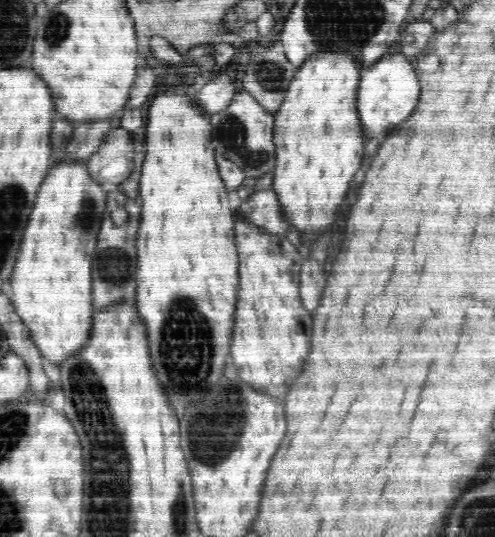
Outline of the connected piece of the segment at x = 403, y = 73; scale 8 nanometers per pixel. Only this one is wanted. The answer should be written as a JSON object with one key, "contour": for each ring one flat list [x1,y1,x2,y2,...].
{"contour":[[403,54,382,57,370,69,362,71,360,89,358,89,358,113,364,127,363,134,370,137,380,137,390,129,390,125,398,125,414,113,414,105,418,105,420,85,414,73,414,67]]}

